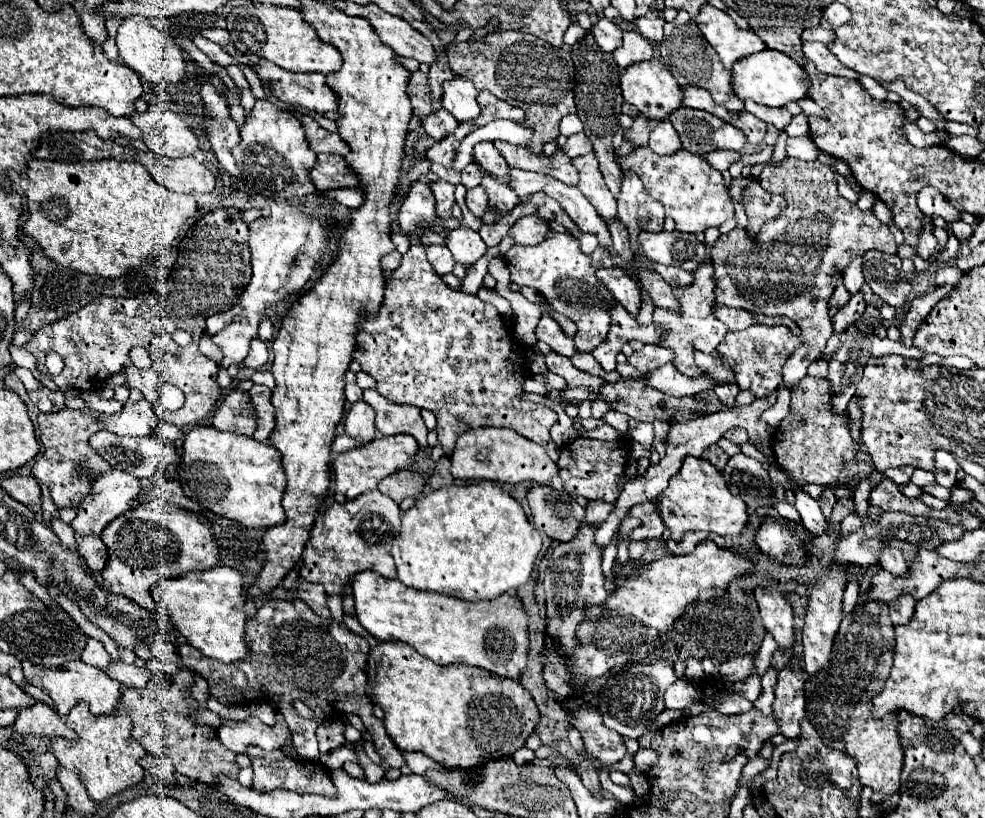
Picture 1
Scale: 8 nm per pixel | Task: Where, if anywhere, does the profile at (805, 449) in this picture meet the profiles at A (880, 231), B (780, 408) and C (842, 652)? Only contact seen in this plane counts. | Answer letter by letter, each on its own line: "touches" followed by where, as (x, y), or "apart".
A: touches (799, 382)
B: touches (788, 412)
C: apart

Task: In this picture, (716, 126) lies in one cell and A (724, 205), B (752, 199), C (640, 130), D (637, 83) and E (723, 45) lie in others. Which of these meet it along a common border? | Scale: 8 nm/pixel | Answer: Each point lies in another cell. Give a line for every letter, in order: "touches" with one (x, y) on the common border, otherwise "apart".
A: touches (691, 151)
B: apart
C: apart
D: touches (673, 111)
E: apart

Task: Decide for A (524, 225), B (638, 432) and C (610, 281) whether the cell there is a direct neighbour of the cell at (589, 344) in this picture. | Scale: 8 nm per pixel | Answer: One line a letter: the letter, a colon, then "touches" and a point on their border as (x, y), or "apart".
A: touches (537, 243)
B: apart
C: touches (604, 285)

